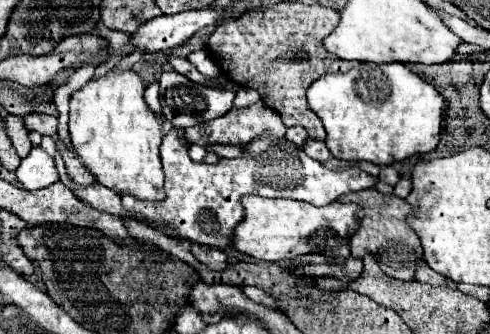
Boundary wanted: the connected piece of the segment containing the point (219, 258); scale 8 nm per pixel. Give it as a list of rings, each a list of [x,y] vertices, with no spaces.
[[[192,244],[192,254],[194,254],[194,258],[196,258],[200,264],[204,264],[204,266],[210,268],[210,270],[220,272],[220,270],[224,270],[224,268],[228,266],[228,258],[226,258],[226,254],[224,254],[222,250],[216,250],[216,248],[204,250],[204,246]]]

